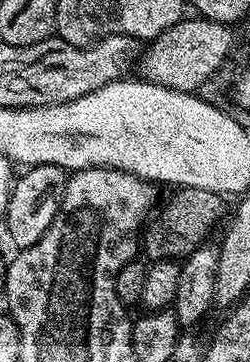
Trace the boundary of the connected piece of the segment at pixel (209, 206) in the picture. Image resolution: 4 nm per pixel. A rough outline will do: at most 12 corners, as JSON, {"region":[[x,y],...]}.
{"region":[[181,188],[143,230],[149,260],[184,260],[224,219],[226,199]]}

